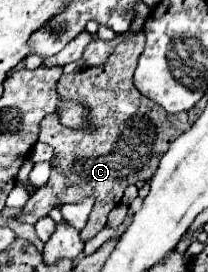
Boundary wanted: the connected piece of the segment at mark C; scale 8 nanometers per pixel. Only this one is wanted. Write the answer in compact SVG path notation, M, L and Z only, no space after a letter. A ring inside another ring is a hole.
M144 32L136 36L136 40L126 40L118 44L106 64L98 68L86 68L74 74L62 74L56 84L60 100L78 100L89 108L88 130L73 130L60 124L60 116L48 114L40 122L38 140L46 142L54 148L52 158L52 174L44 188L36 190L26 206L22 208L16 220L36 224L38 218L48 216L48 206L54 206L54 200L60 202L80 202L88 196L94 198L94 208L88 216L86 226L80 232L84 242L92 240L104 226L106 216L116 204L122 200L122 192L126 186L134 184L136 174L148 174L148 178L156 172L156 166L168 146L190 128L188 114L168 114L160 104L142 96L134 84L134 68L138 56L144 48Z

